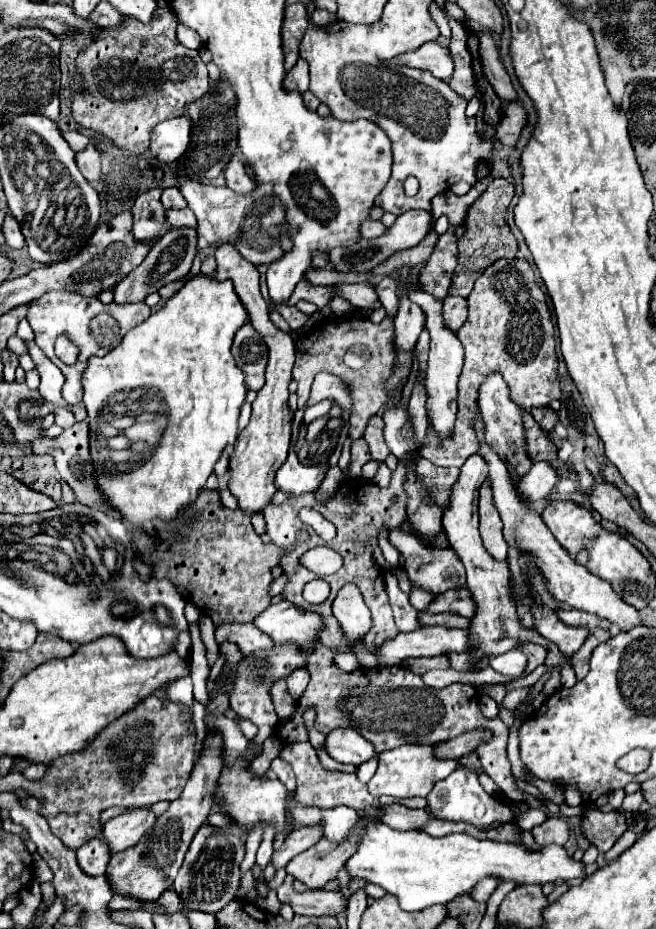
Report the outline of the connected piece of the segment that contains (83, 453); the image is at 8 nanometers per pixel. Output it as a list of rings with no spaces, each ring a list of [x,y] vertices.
[[[76,422],[74,426],[62,430],[60,436],[56,436],[54,456],[56,456],[56,468],[60,476],[74,490],[78,502],[104,510],[108,514],[116,514],[112,508],[104,504],[104,500],[100,500],[100,494],[96,492],[92,464],[88,464],[90,450],[88,450],[88,424],[86,422]]]

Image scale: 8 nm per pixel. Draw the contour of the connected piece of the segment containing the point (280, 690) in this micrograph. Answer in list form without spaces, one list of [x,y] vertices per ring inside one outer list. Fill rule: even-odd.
[[[278,680],[276,684],[272,684],[272,700],[274,700],[274,706],[276,706],[276,714],[282,720],[288,720],[296,712],[296,702],[288,694],[284,680]]]

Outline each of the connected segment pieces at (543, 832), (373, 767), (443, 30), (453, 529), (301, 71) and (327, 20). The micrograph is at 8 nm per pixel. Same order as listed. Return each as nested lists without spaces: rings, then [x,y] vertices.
[[[548,818],[544,824],[532,828],[532,836],[538,844],[548,846],[548,844],[558,844],[564,846],[568,840],[568,824],[562,818]]]
[[[372,758],[363,764],[361,764],[358,767],[358,770],[356,771],[356,776],[358,776],[358,779],[367,784],[372,776],[375,774],[378,767],[378,758]]]
[[[432,2],[432,4],[430,4],[428,12],[430,12],[432,20],[438,24],[440,34],[442,34],[444,38],[450,38],[450,28],[448,28],[448,18],[446,18],[446,12],[444,12],[444,10],[442,10],[436,2]]]
[[[472,454],[466,464],[460,468],[460,476],[452,486],[450,492],[450,500],[448,500],[448,508],[444,512],[444,532],[448,538],[450,548],[458,554],[458,558],[462,560],[464,568],[466,568],[466,586],[472,594],[472,600],[476,604],[476,614],[470,618],[470,626],[468,626],[468,656],[470,656],[470,668],[476,666],[476,660],[482,658],[490,658],[490,656],[498,656],[502,652],[508,652],[512,648],[520,646],[520,640],[536,640],[536,644],[544,646],[548,656],[546,656],[546,666],[548,668],[560,668],[560,682],[564,688],[572,688],[576,684],[576,674],[572,664],[568,664],[570,656],[562,654],[560,648],[542,638],[536,630],[526,630],[522,628],[518,616],[516,616],[516,602],[512,596],[512,586],[510,586],[510,568],[508,562],[498,562],[494,560],[482,540],[480,540],[480,532],[478,532],[478,494],[480,494],[480,486],[484,482],[484,472],[488,470],[488,466],[484,464],[484,460],[480,460],[480,456]]]
[[[298,60],[296,62],[296,66],[286,74],[286,78],[284,78],[284,90],[288,90],[288,92],[300,92],[300,94],[304,94],[306,90],[308,90],[308,62],[306,60]]]
[[[316,9],[312,15],[312,20],[317,26],[326,26],[337,19],[335,14],[331,14],[325,10]]]

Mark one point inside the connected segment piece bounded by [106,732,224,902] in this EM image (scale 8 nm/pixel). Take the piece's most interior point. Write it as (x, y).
(144, 871)

